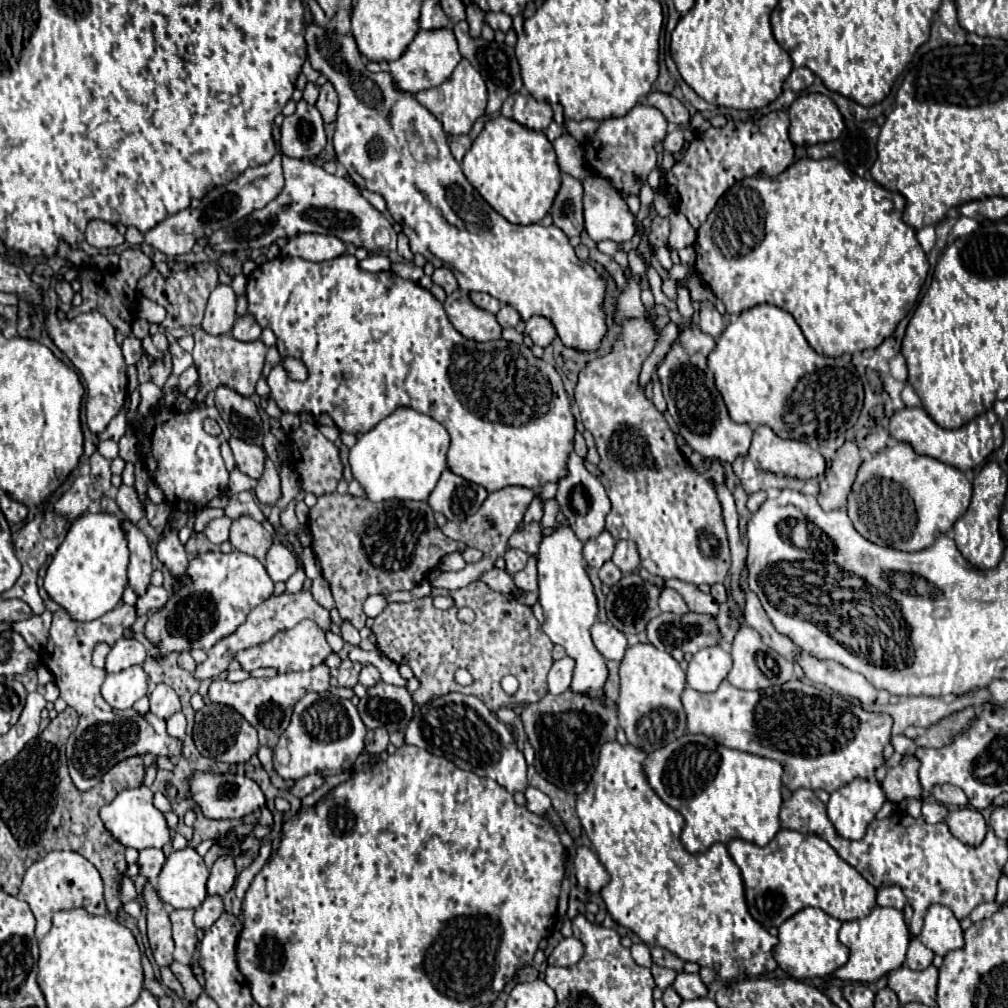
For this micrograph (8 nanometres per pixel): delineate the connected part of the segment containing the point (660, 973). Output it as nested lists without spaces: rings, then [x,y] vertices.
[[[654,965],[650,971],[652,971],[652,977],[654,977],[654,981],[656,981],[656,987],[662,989],[662,991],[664,991],[666,987],[670,987],[670,985],[674,983],[676,975],[678,975],[678,971],[666,969],[666,967],[658,967],[658,965]]]

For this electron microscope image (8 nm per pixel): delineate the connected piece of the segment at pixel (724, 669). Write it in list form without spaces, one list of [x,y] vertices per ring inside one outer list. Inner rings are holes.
[[[720,645],[706,647],[690,659],[688,671],[686,671],[686,681],[688,687],[710,693],[716,691],[718,685],[726,679],[728,671],[732,669],[732,655],[724,651]]]

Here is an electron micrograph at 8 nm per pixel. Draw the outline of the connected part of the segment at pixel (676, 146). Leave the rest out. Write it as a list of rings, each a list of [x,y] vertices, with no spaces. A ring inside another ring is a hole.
[[[676,127],[674,131],[668,133],[668,137],[666,137],[666,141],[664,141],[664,147],[666,147],[666,151],[670,151],[670,153],[678,153],[678,151],[682,151],[684,143],[686,143],[684,131],[682,131],[680,127]]]

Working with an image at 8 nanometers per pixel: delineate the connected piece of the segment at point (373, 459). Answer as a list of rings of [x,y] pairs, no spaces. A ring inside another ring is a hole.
[[[398,407],[372,431],[360,435],[358,443],[350,449],[348,461],[354,479],[360,481],[370,501],[426,501],[444,469],[448,469],[448,447],[450,435],[444,425],[410,407]]]

